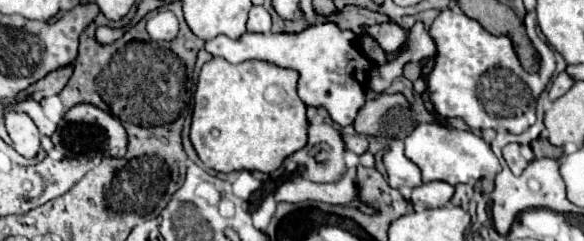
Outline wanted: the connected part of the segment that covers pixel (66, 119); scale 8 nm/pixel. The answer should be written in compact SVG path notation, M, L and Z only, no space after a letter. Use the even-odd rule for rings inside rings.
M77 104L59 122L53 134L53 144L57 150L61 150L65 156L71 158L89 158L89 160L93 160L95 156L123 158L127 150L127 134L121 122L113 118L109 112L103 112L93 104Z

